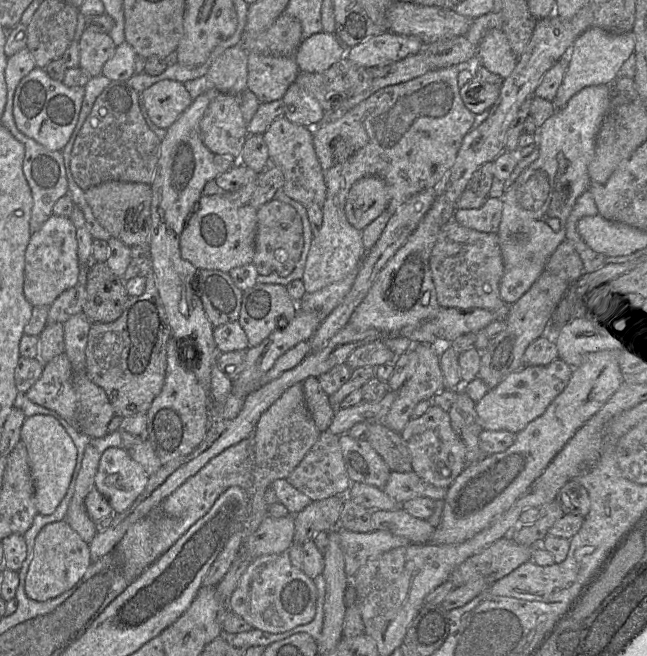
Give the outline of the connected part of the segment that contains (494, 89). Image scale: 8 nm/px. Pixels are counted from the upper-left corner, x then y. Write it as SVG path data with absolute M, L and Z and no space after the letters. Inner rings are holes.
M473 76L460 88L460 95L465 106L474 114L481 114L491 108L500 95L501 85L489 83Z

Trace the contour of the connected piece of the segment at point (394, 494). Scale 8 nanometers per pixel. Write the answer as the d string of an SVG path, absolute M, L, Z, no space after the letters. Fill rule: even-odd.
M391 472L383 491L399 505L418 497L427 497L433 501L443 501L447 488L433 486L414 472Z

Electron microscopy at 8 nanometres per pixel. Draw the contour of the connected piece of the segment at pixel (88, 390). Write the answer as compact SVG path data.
M64 352L44 364L41 376L25 395L33 403L57 412L89 438L106 436L109 433L108 425L116 416L105 391L88 378L86 364L85 372L76 373Z

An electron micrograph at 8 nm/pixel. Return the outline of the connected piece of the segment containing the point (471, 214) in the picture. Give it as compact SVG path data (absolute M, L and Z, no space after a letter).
M487 197L479 208L457 209L454 219L461 225L479 232L495 233L502 218L502 197Z

